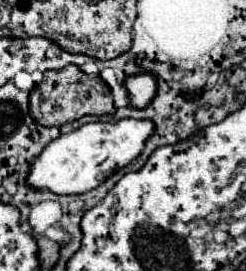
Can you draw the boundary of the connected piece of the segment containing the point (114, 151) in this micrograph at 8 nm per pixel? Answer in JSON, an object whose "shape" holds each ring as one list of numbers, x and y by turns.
{"shape":[[121,119,121,121,113,121,113,123,87,123,67,135,57,137,55,141,51,141,41,155,37,155,31,161,31,171,27,175,27,185,33,189,47,189,55,195,79,195,79,193,87,193,91,189,95,189,97,185,101,185,109,175,113,175,117,169,129,165,145,147,145,141,149,139,149,135,153,133,153,123,151,121,139,121,139,119]]}

